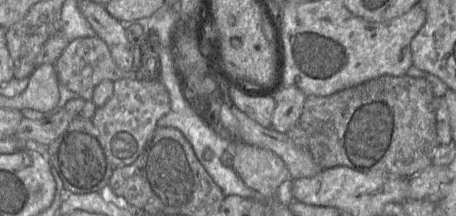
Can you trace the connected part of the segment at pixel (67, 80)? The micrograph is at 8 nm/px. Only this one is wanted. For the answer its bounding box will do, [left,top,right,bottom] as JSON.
[53,36,137,93]

